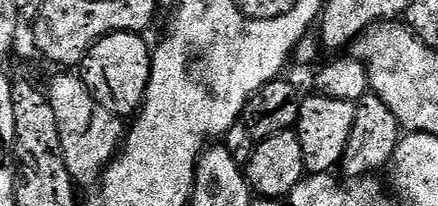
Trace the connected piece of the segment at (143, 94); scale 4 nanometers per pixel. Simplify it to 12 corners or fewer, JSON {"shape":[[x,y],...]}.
{"shape":[[138,32],[101,37],[81,76],[106,109],[131,119],[151,82]]}

